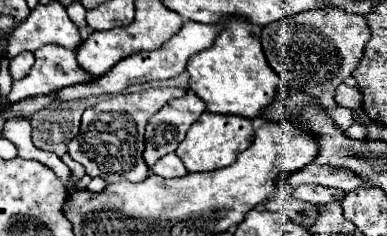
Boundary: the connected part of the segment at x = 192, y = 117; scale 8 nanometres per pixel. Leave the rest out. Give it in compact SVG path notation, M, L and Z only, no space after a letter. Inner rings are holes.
M188 90L184 98L170 100L156 116L152 116L152 120L146 124L144 150L144 162L150 170L162 156L176 152L188 128L200 118L204 110L204 100L200 100L192 90Z

